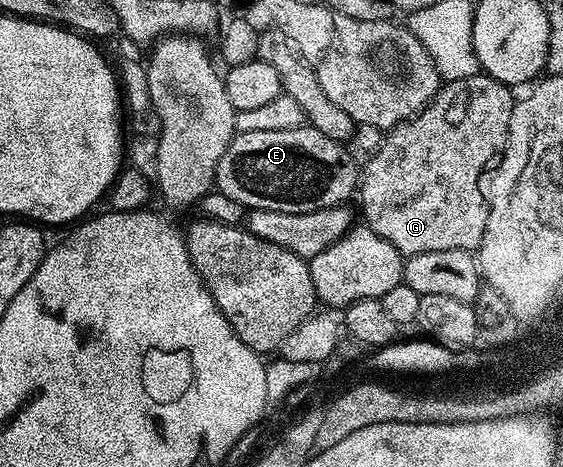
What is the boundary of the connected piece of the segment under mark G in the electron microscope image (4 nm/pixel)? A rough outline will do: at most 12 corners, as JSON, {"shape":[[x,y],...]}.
{"shape":[[441,87],[363,165],[363,223],[407,258],[479,249],[480,175],[517,97]]}

